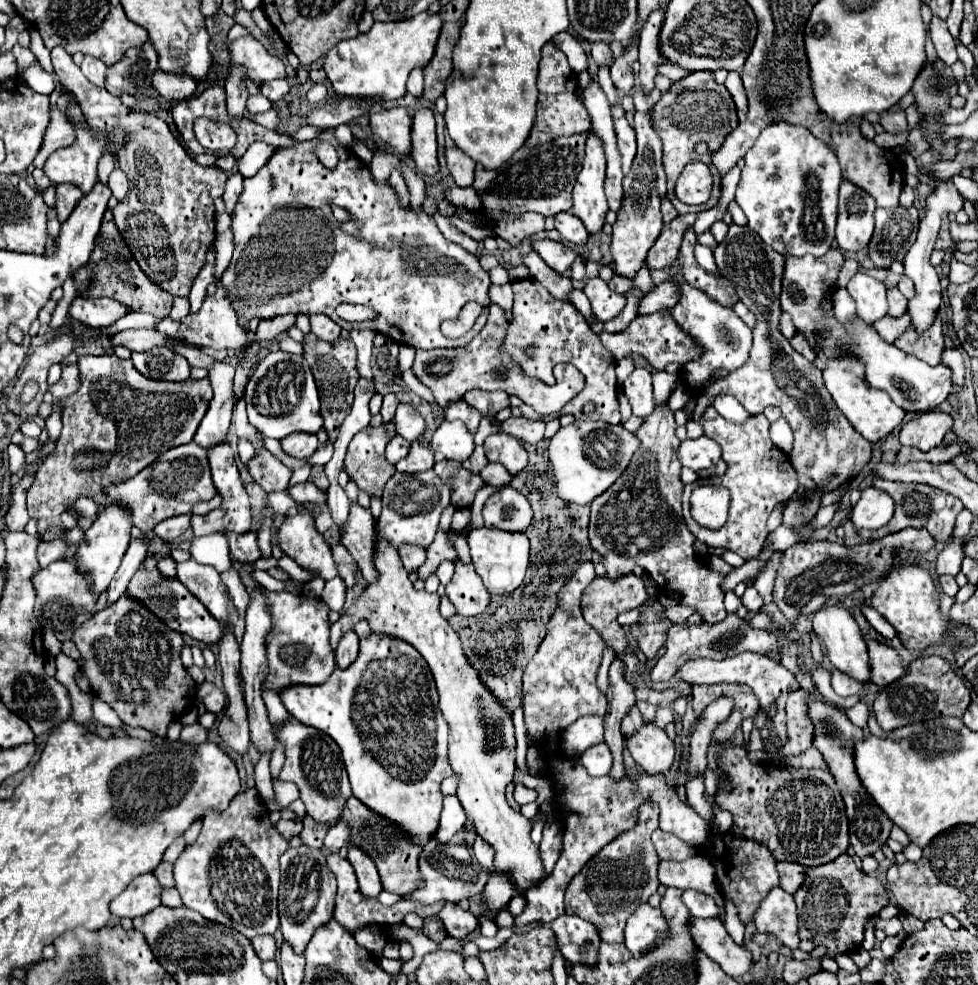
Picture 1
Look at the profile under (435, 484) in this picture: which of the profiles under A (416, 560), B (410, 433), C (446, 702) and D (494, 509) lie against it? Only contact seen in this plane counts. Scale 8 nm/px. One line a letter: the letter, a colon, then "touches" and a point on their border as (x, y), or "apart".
A: touches (411, 543)
B: apart
C: touches (385, 536)
D: apart

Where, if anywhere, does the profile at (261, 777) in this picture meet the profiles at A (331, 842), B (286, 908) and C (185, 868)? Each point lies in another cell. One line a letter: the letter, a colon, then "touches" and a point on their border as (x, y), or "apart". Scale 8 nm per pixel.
A: apart
B: apart
C: touches (255, 787)

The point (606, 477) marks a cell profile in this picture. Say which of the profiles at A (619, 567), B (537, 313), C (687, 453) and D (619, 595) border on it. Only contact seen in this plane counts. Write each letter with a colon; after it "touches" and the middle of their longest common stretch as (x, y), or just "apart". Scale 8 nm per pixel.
A: touches (622, 472)
B: touches (598, 420)
C: apart
D: apart

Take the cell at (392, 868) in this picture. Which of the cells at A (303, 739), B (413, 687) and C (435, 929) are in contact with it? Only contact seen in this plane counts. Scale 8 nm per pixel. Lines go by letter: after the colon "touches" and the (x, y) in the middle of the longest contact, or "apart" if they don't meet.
A: touches (344, 807)
B: touches (387, 821)
C: apart

